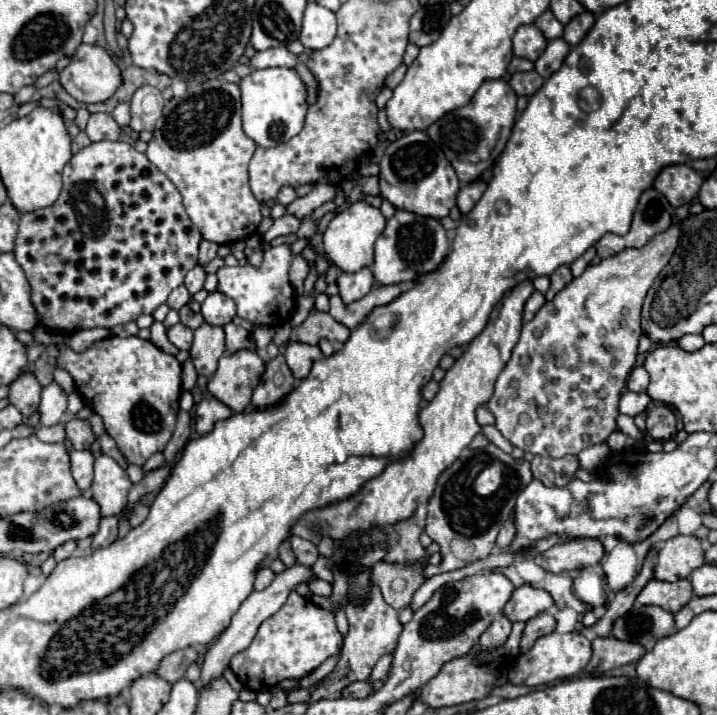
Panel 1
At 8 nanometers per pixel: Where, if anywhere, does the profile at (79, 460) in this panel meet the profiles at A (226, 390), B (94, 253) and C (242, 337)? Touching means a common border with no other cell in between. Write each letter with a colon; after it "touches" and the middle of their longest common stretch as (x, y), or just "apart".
A: apart
B: apart
C: apart

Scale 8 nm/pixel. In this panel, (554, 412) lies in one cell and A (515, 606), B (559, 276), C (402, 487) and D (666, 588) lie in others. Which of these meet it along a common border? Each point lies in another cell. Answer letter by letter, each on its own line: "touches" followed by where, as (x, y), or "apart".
A: apart
B: touches (559, 291)
C: touches (505, 364)
D: apart

